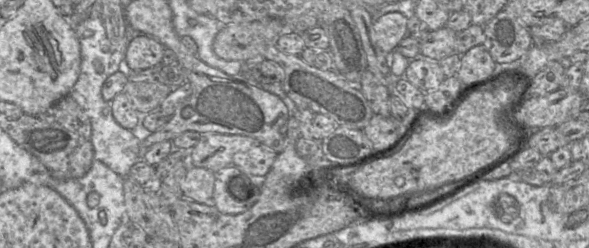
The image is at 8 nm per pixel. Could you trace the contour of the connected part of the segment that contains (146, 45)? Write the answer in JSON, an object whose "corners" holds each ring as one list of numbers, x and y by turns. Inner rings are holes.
{"corners":[[138,34,126,49,124,69,128,73,147,70,162,63,165,47,155,38]]}

